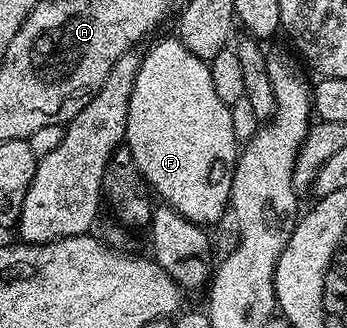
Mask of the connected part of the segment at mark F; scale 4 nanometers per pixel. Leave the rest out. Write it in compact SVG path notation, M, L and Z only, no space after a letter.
M161 39L149 52L141 55L135 89L131 89L125 143L152 194L161 198L158 200L175 208L192 223L210 225L219 222L224 215L226 218L233 193L233 166L237 164L239 154L233 113L230 104L219 101L219 93L215 93L208 62L195 57L180 39Z

